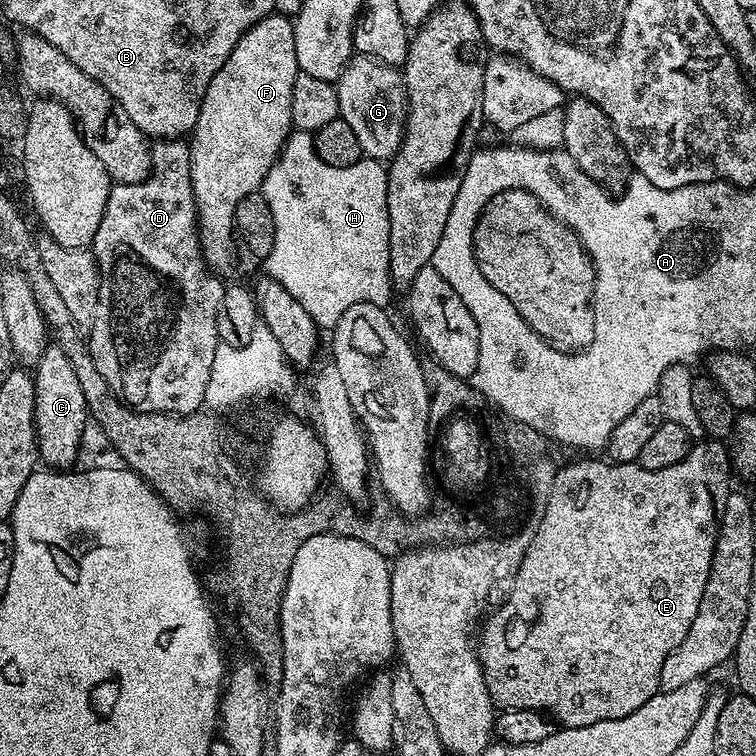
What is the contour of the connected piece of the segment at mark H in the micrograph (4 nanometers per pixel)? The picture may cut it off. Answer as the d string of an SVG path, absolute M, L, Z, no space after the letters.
M293 131L289 135L280 157L274 162L272 169L264 179L263 194L266 202L270 202L270 214L274 214L274 250L270 250L266 261L267 275L281 284L303 308L312 315L317 328L331 330L335 328L338 318L350 310L358 302L370 302L381 306L388 306L394 296L394 289L390 272L390 216L387 213L387 167L379 160L362 158L354 162L354 166L330 166L322 162L316 153L316 141L311 132Z

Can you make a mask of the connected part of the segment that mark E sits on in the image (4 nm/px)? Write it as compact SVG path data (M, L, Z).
M720 438L701 439L693 443L690 454L686 454L678 466L666 466L666 470L646 470L638 462L617 464L607 459L576 460L565 468L557 467L542 522L522 558L516 575L516 586L507 600L493 611L496 613L489 618L488 625L478 632L480 665L493 705L504 710L535 708L547 714L555 723L557 720L557 725L585 728L594 726L594 722L626 718L626 714L634 714L638 706L646 706L646 702L656 696L660 691L662 662L666 662L682 638L686 638L686 630L690 630L690 622L694 622L694 614L698 614L698 602L702 602L702 590L706 586L706 578L710 578L722 510L726 510L726 498L734 491L734 465L729 445L727 448L724 444L727 443Z

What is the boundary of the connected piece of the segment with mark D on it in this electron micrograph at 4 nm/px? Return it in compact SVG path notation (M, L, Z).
M183 139L158 140L151 145L152 172L137 184L113 183L106 210L102 214L102 222L98 222L98 234L94 234L90 251L96 264L100 267L100 293L98 294L98 310L92 323L92 331L87 333L88 349L94 358L94 366L102 373L102 378L110 382L110 390L120 397L129 408L137 412L166 412L177 416L190 416L205 407L206 386L210 382L210 368L213 365L216 345L220 342L216 315L218 306L222 306L225 281L213 274L204 262L200 252L200 230L196 226L196 203L190 178L190 150Z

